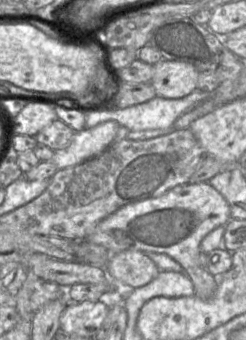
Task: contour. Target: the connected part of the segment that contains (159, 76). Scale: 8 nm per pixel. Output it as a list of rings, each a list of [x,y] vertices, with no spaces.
[[[162,60],[154,66],[150,81],[157,96],[182,98],[197,89],[199,71],[186,62]]]

